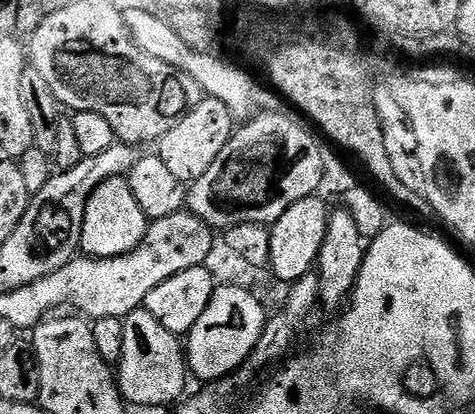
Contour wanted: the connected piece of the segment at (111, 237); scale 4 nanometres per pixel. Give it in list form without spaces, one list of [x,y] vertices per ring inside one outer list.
[[[111,177],[93,191],[86,203],[86,219],[80,236],[80,249],[90,257],[101,255],[117,257],[129,253],[142,243],[149,224],[150,218],[138,205],[129,182],[124,177]]]

